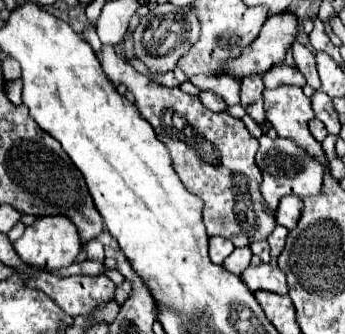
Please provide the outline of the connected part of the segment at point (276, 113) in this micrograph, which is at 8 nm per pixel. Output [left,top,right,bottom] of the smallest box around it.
[263,85,327,161]

